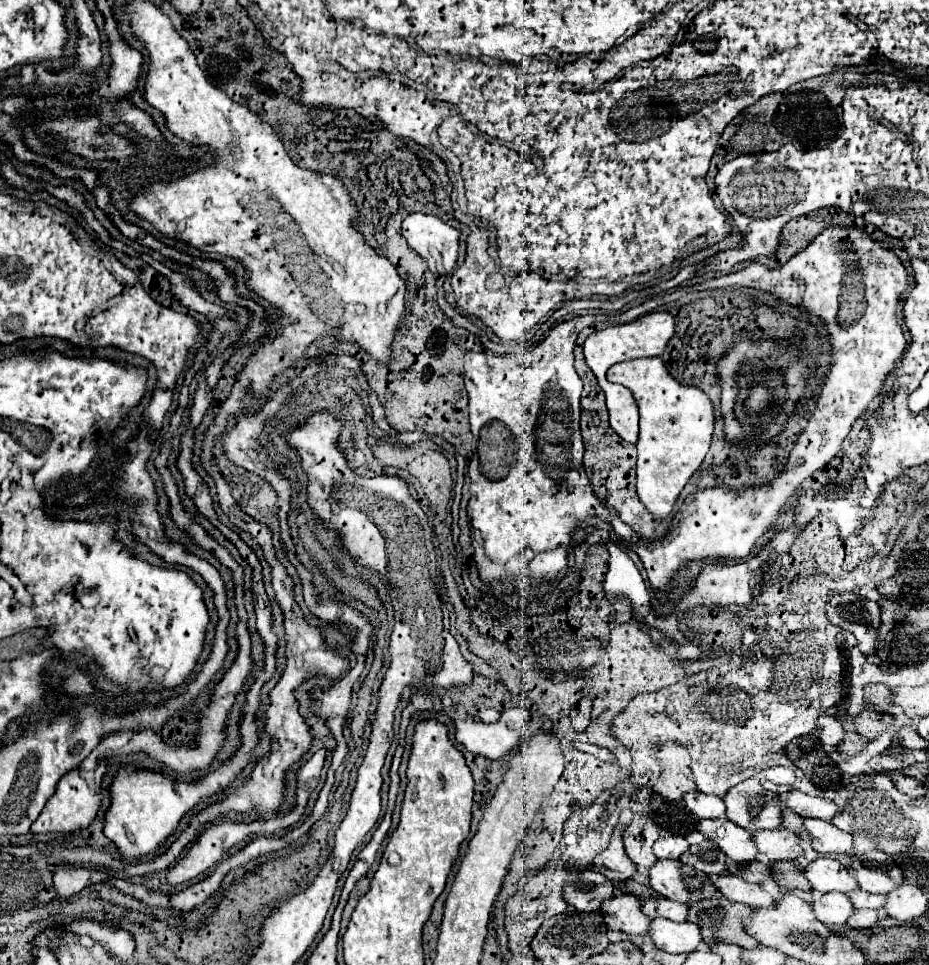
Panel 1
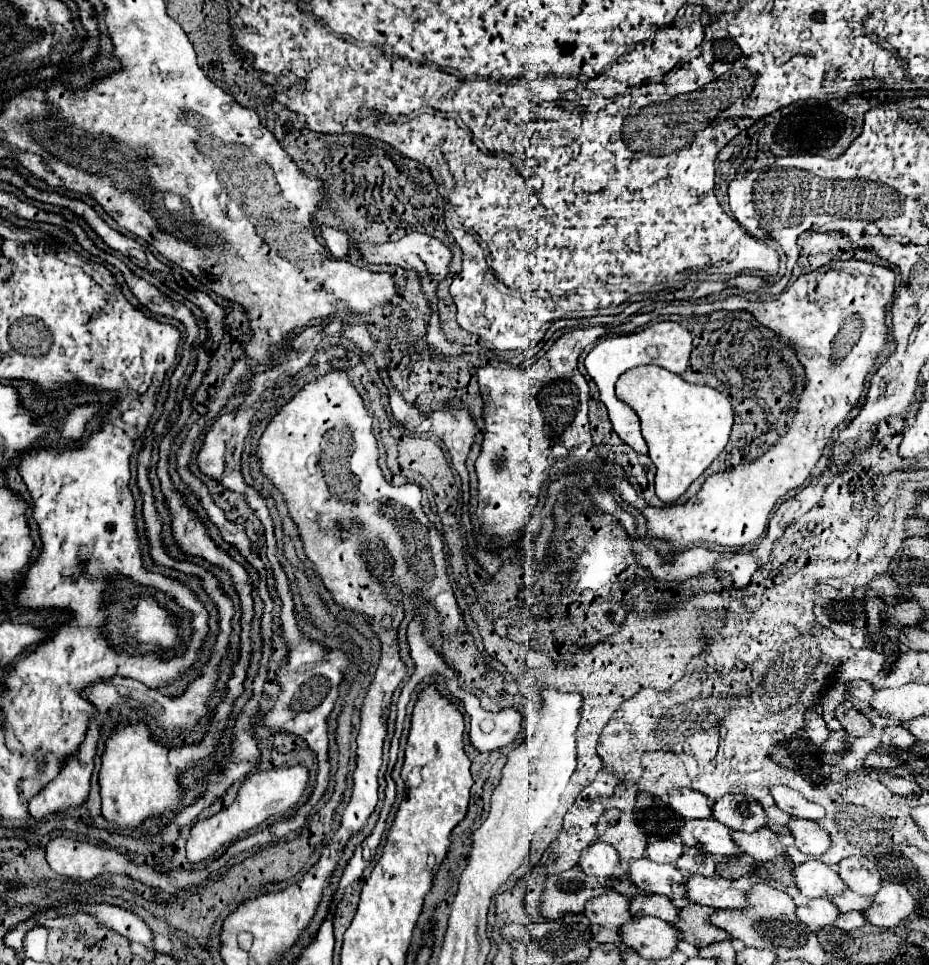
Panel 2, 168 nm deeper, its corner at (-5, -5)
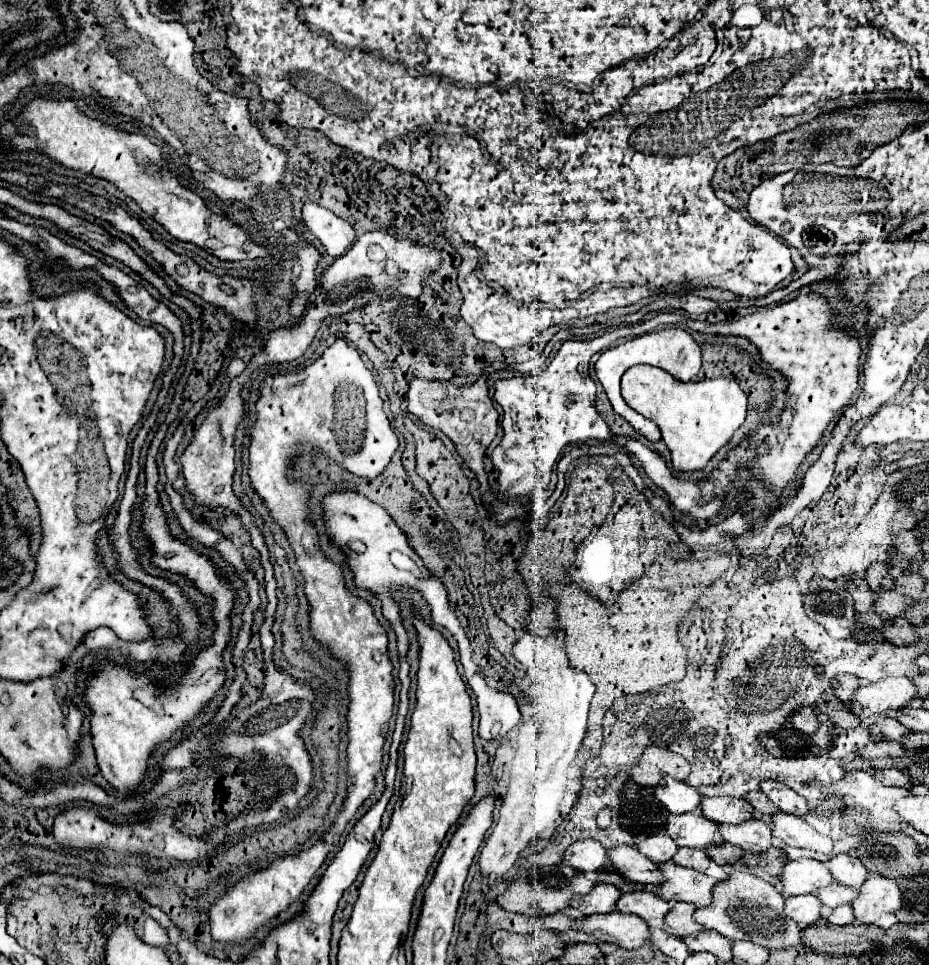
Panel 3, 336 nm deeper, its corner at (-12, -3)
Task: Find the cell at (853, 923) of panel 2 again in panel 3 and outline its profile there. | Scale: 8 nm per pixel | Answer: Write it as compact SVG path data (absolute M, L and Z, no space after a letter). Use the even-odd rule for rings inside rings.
M840 905L834 911L830 911L830 915L828 915L828 921L836 923L836 925L848 925L848 923L852 923L852 919L854 919L854 915L852 915L850 905Z

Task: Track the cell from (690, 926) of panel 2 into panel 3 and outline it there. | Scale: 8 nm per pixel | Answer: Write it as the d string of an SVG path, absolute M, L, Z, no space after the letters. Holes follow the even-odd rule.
M674 903L672 909L668 911L668 915L664 917L662 929L674 937L686 937L686 935L698 933L702 929L702 925L696 923L696 919L692 917L694 911L696 911L696 907L690 903Z

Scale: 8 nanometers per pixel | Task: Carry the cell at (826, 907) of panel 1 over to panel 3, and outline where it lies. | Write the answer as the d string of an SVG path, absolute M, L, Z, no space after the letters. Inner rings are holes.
M798 895L798 897L788 897L784 905L784 913L800 925L800 929L812 925L818 917L822 917L822 903L818 901L816 895Z

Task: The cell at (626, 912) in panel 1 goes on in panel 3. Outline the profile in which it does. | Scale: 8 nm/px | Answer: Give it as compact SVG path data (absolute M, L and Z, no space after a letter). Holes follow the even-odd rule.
M596 883L590 893L572 897L570 905L578 909L582 915L594 915L594 913L612 913L616 909L616 901L620 897L620 891L614 885L608 883Z

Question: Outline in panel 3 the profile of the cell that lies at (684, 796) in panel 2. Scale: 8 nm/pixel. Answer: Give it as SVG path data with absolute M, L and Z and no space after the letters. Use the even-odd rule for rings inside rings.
M662 777L660 783L654 787L654 797L658 803L678 815L678 813L698 813L700 811L700 795L694 787L680 783L672 777Z

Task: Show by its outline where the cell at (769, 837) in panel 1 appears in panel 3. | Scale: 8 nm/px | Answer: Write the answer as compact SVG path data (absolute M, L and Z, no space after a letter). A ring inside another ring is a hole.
M756 819L744 821L740 825L718 825L718 831L724 837L724 841L732 845L740 845L742 849L748 849L754 853L768 849L772 843L770 825Z

